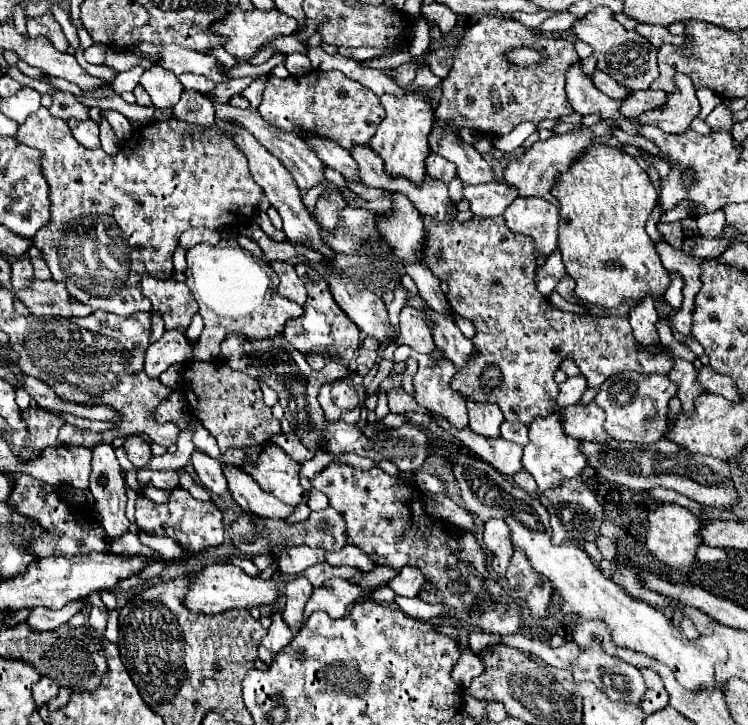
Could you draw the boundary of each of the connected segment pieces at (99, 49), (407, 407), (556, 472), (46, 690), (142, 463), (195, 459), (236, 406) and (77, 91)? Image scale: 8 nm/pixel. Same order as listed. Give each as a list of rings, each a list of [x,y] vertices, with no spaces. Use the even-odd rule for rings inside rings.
[[[95,42],[84,51],[85,59],[93,65],[104,65],[106,48],[107,46],[104,46],[104,44]]]
[[[392,388],[388,392],[388,408],[390,408],[390,412],[402,412],[402,414],[404,412],[420,412],[420,414],[428,412],[404,388]]]
[[[556,408],[552,414],[544,418],[540,416],[532,420],[528,430],[530,430],[530,442],[524,446],[522,464],[524,464],[524,470],[534,476],[540,492],[558,486],[560,478],[574,478],[582,472],[582,468],[586,466],[586,460],[584,460],[584,454],[580,452],[580,440],[566,436],[560,408]]]
[[[42,676],[42,680],[34,686],[34,692],[32,692],[32,698],[34,698],[36,708],[46,706],[56,696],[58,696],[58,686],[54,682],[50,682],[46,676]]]
[[[128,436],[124,440],[124,450],[130,458],[130,462],[140,470],[140,468],[146,468],[148,462],[150,462],[150,446],[146,440],[142,440],[140,436]]]
[[[194,452],[192,454],[192,466],[194,466],[204,488],[212,490],[214,494],[222,494],[228,488],[228,482],[224,480],[222,464],[218,460],[204,456],[204,452]]]
[[[192,360],[184,368],[185,398],[196,420],[216,438],[220,448],[252,448],[280,434],[280,422],[262,400],[258,382],[226,364]]]
[[[45,74],[40,78],[40,80],[50,83],[62,91],[67,91],[74,95],[83,95],[82,90],[76,84],[71,83],[63,78]]]

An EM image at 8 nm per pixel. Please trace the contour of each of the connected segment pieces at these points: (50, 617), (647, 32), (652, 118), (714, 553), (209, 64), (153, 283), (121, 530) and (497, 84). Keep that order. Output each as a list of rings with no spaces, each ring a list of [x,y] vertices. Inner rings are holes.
[[[72,602],[72,604],[66,604],[64,608],[60,610],[50,610],[50,608],[34,608],[28,616],[28,624],[32,626],[32,630],[38,630],[38,632],[44,632],[44,630],[54,630],[62,624],[66,624],[74,614],[82,612],[84,608],[84,602]]]
[[[638,24],[636,26],[636,32],[640,36],[644,36],[650,44],[654,44],[656,48],[664,42],[668,44],[674,44],[674,46],[680,46],[680,44],[686,44],[686,40],[682,36],[674,36],[668,32],[668,28],[660,28],[660,26],[648,26],[648,24]]]
[[[676,74],[674,84],[676,84],[676,90],[672,94],[668,94],[664,108],[656,108],[652,112],[642,112],[638,116],[640,124],[652,124],[668,134],[682,134],[688,130],[690,122],[700,112],[696,88],[694,88],[692,80],[684,74]]]
[[[702,544],[698,550],[696,550],[696,558],[700,562],[722,562],[728,558],[726,550],[724,548],[712,548],[712,546],[706,546]]]
[[[148,42],[142,44],[142,52],[146,52],[146,54],[160,54],[160,66],[168,68],[176,76],[180,76],[184,72],[192,72],[192,74],[204,74],[210,80],[214,80],[216,84],[230,80],[226,76],[226,72],[222,70],[220,60],[216,56],[212,56],[212,54],[192,52],[192,50],[180,48],[176,44],[154,46],[154,44],[148,44]]]
[[[146,274],[142,276],[142,294],[152,302],[152,310],[162,314],[166,330],[186,330],[192,314],[198,310],[192,292],[188,292],[188,288],[176,280],[156,280],[154,276]]]
[[[96,444],[92,446],[92,474],[90,474],[90,492],[94,494],[96,506],[94,506],[94,516],[98,516],[100,524],[104,526],[104,530],[108,532],[110,538],[122,536],[128,532],[128,518],[124,516],[126,512],[126,480],[124,480],[124,472],[116,460],[114,448],[112,444]]]
[[[484,16],[480,18],[456,44],[454,66],[446,80],[442,80],[442,98],[436,108],[438,120],[454,120],[458,128],[470,126],[490,134],[510,134],[520,122],[538,124],[544,118],[562,118],[572,114],[564,82],[566,70],[578,60],[574,44],[568,40],[554,40],[536,34],[512,18]],[[518,42],[530,42],[538,52],[546,52],[548,60],[536,66],[514,66],[504,60],[500,52],[514,48]]]

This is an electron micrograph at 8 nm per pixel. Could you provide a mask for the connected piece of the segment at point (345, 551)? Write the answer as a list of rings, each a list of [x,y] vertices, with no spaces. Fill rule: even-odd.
[[[352,544],[344,546],[340,552],[326,552],[326,562],[332,566],[354,566],[364,572],[370,572],[376,566],[370,556],[364,556],[364,552],[360,552],[360,548],[352,548]]]

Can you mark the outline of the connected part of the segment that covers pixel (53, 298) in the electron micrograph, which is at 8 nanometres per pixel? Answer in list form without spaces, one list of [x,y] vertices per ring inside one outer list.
[[[30,280],[28,288],[14,290],[16,298],[30,310],[34,316],[60,316],[60,318],[84,318],[92,314],[88,304],[78,302],[66,290],[66,284],[56,280]]]

